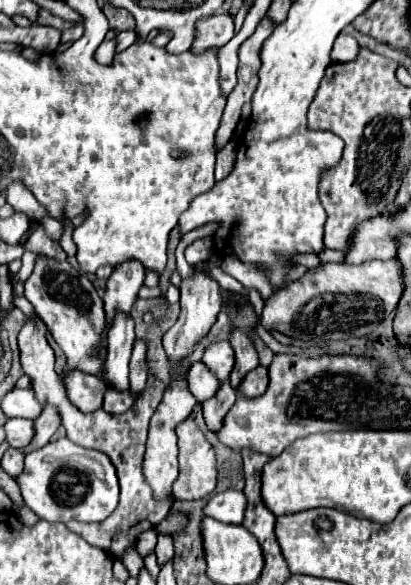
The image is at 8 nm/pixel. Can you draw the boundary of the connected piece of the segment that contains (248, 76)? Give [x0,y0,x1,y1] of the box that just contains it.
[214,16,274,152]

